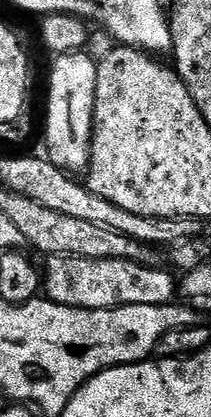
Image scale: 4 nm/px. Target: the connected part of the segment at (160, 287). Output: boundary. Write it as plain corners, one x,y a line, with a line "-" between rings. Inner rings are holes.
54,258
47,259
48,267
42,270
42,290
48,301
57,302
59,306
73,306
83,310
113,310
115,306
130,304
154,304
166,306
178,294
178,282
171,278
166,271
160,270
159,265
143,266
137,262
126,260
90,260
89,258

